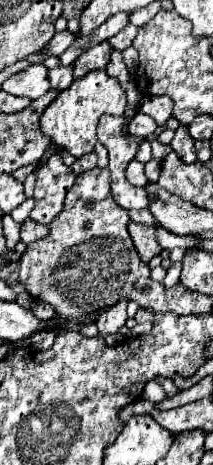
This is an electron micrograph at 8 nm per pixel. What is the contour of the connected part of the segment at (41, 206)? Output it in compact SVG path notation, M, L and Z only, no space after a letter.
M52 156L44 166L40 166L34 188L36 206L30 218L38 224L48 224L62 210L64 196L74 180L76 174L60 160L60 156Z

